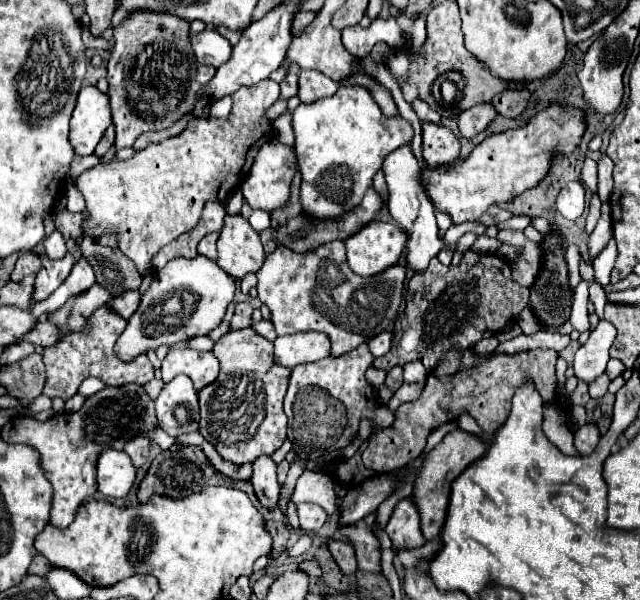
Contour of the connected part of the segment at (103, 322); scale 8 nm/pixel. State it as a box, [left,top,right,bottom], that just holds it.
[43,307,155,401]

